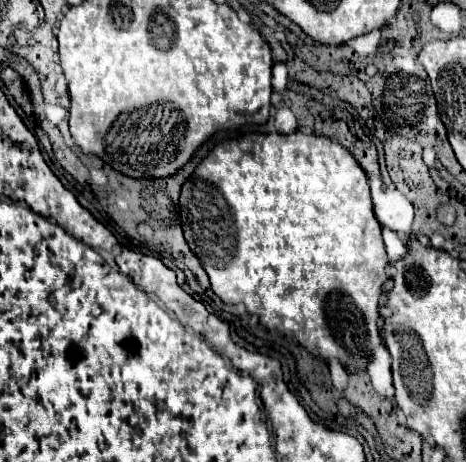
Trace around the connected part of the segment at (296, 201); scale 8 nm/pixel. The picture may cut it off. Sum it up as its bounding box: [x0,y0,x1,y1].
[180,131,388,371]

